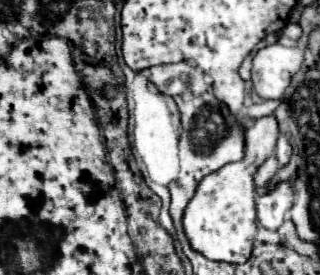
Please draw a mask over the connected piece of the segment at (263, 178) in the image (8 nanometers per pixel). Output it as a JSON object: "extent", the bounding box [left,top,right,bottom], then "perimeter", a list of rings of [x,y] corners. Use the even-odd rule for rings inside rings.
{"extent":[256,156,278,186],"perimeter":[[[272,156],[272,158],[268,158],[268,160],[258,168],[256,184],[258,184],[258,186],[268,186],[268,182],[270,182],[272,176],[276,174],[276,170],[278,170],[278,162],[276,162],[276,158]]]}

